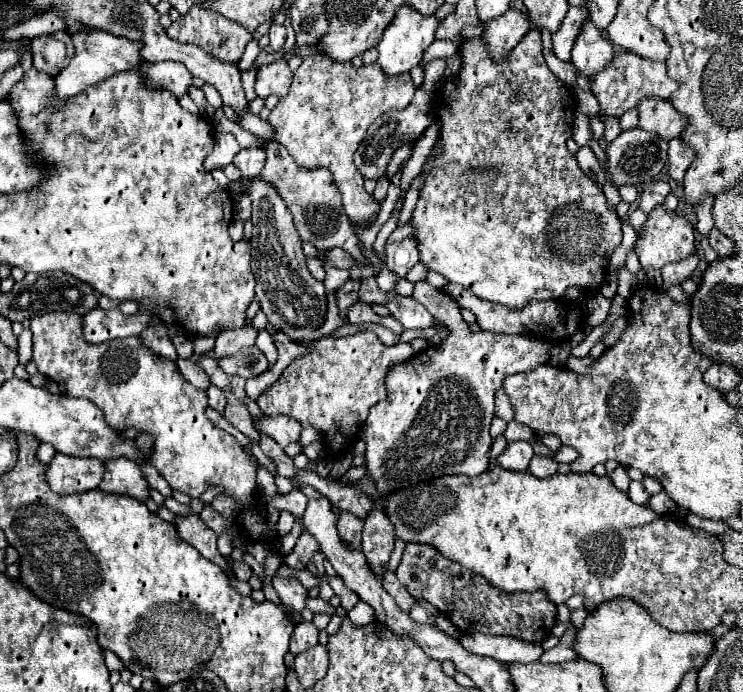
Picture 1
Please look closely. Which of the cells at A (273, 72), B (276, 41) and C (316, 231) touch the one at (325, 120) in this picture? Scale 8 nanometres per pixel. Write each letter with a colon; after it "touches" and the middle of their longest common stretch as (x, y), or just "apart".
A: touches (289, 87)
B: apart
C: touches (316, 168)

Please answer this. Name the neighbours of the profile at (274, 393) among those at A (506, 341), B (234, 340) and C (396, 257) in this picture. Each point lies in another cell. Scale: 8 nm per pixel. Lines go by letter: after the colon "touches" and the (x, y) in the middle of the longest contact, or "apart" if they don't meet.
A: touches (386, 392)
B: apart
C: apart

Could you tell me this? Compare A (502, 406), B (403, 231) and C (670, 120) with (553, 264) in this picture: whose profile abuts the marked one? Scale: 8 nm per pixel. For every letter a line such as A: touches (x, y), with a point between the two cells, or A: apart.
A: apart
B: touches (414, 227)
C: apart

